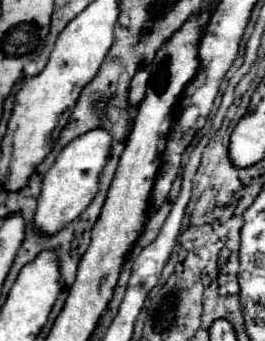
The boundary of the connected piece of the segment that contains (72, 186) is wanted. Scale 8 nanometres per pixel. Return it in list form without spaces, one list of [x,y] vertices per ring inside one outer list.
[[[96,127],[88,133],[82,133],[74,141],[70,141],[60,155],[56,157],[54,165],[48,169],[42,181],[42,193],[38,197],[38,209],[34,217],[34,225],[40,233],[56,233],[70,221],[74,221],[94,199],[98,193],[98,179],[108,161],[112,147],[112,135],[108,129]]]

